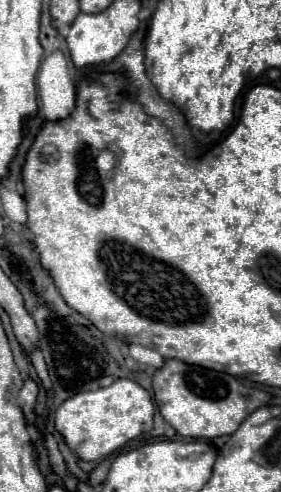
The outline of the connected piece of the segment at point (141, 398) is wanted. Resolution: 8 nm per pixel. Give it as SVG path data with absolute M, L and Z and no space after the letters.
M116 379L110 387L82 391L66 399L54 415L56 429L64 435L68 447L84 461L98 462L122 448L130 439L148 433L154 427L154 403L150 393L132 379Z

